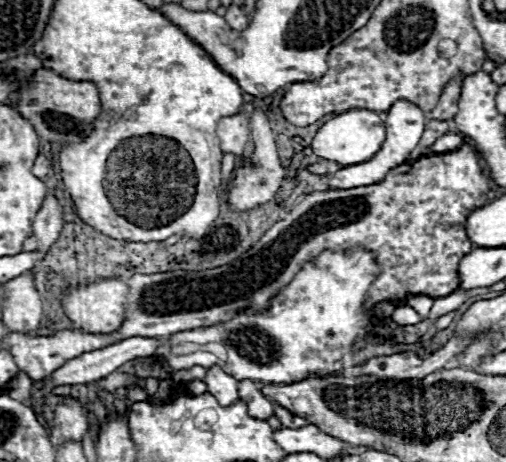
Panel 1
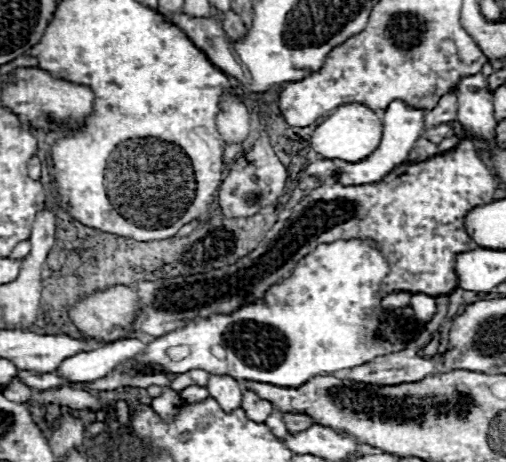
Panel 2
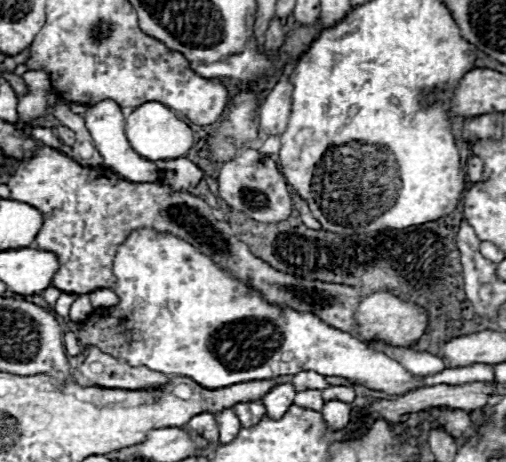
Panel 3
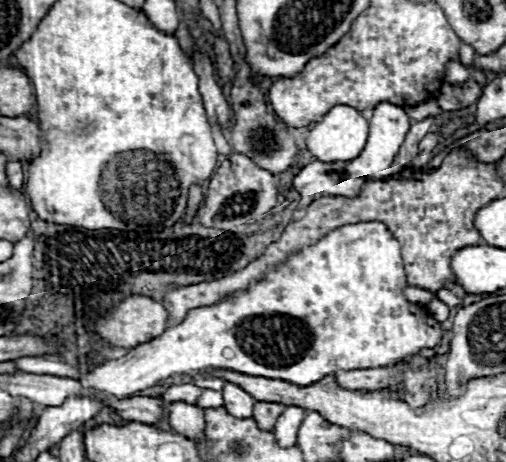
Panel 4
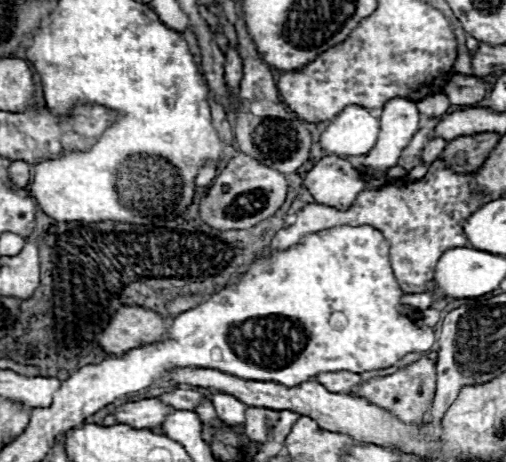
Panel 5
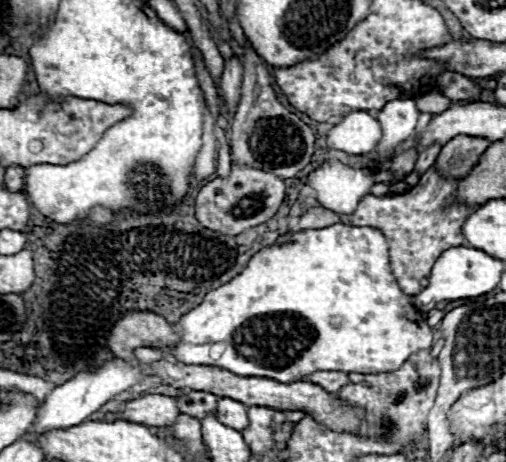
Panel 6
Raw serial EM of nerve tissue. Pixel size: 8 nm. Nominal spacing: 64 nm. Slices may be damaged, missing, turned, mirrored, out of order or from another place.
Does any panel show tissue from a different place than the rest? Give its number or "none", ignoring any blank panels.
none

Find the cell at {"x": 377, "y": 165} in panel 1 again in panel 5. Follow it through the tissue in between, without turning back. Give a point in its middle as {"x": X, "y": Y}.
{"x": 399, "y": 123}

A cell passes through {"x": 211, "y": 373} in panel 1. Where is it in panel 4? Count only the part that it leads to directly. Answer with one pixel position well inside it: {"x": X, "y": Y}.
{"x": 238, "y": 404}

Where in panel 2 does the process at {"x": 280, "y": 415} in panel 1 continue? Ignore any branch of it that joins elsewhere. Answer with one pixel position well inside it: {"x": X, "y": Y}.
{"x": 295, "y": 423}

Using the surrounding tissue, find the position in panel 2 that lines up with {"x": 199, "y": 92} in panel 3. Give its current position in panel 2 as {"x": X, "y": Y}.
{"x": 306, "y": 92}

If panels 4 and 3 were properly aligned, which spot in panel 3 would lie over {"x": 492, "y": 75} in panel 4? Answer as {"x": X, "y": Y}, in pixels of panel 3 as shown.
{"x": 3, "y": 72}

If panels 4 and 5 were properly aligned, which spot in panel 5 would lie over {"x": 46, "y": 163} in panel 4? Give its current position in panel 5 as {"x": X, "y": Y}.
{"x": 56, "y": 160}

